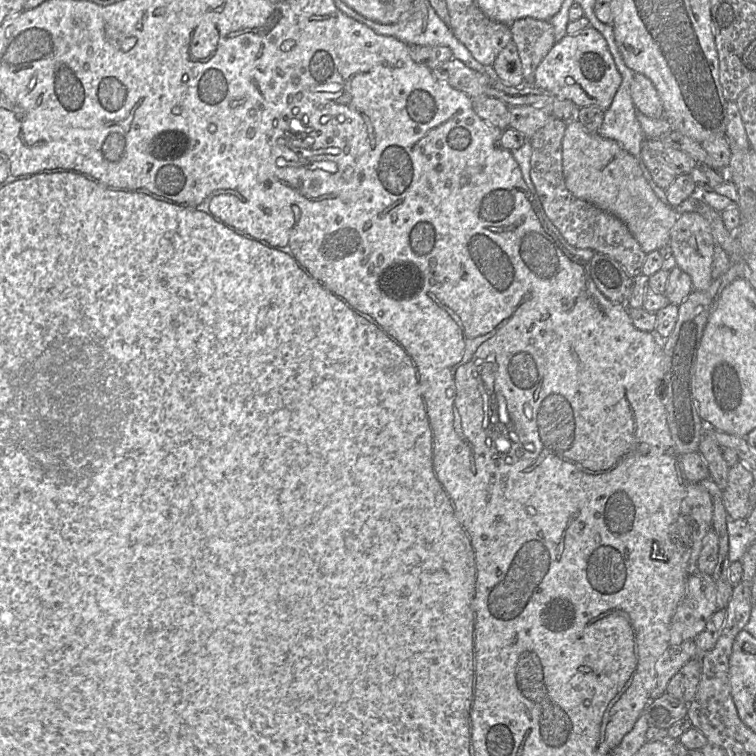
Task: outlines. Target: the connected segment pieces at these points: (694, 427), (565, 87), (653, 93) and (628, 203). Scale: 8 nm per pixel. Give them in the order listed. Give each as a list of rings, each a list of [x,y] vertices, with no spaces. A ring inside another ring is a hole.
[[[731,261],[729,269],[724,274],[714,279],[707,290],[693,290],[689,296],[678,306],[678,318],[674,329],[669,337],[664,340],[664,406],[667,424],[674,442],[674,446],[678,451],[680,462],[681,455],[690,452],[698,452],[701,438],[706,432],[709,432],[709,427],[703,422],[698,413],[696,399],[694,397],[694,374],[697,361],[697,352],[709,316],[722,291],[738,277],[741,277],[740,263],[739,261]]]
[[[588,26],[575,34],[566,34],[560,41],[555,42],[536,68],[533,86],[558,98],[570,100],[579,108],[594,105],[605,111],[611,105],[621,81],[621,74],[604,36]]]
[[[634,73],[630,93],[636,110],[652,119],[664,116],[662,101],[653,83],[643,74]]]
[[[578,121],[570,122],[562,139],[562,168],[570,193],[624,222],[643,252],[658,251],[669,243],[671,228],[681,213],[656,196],[637,160],[616,141],[588,132]]]

